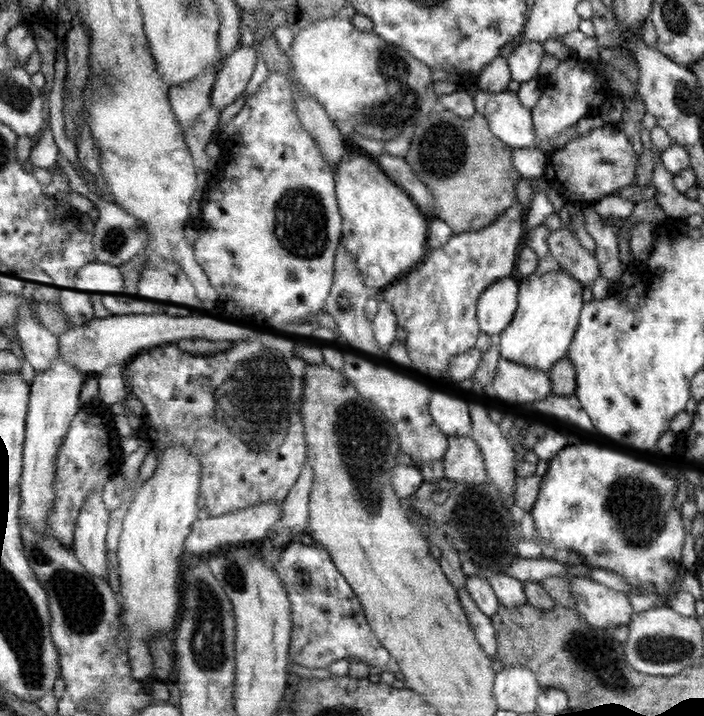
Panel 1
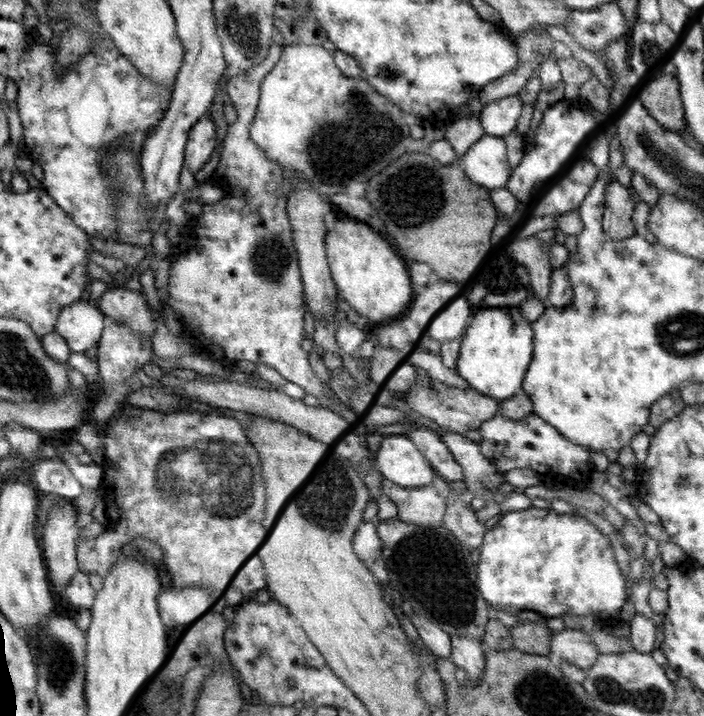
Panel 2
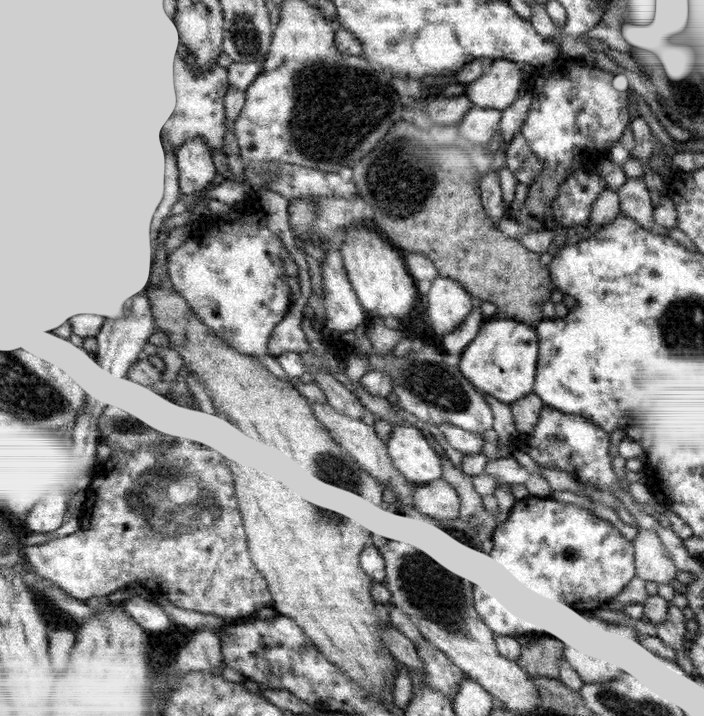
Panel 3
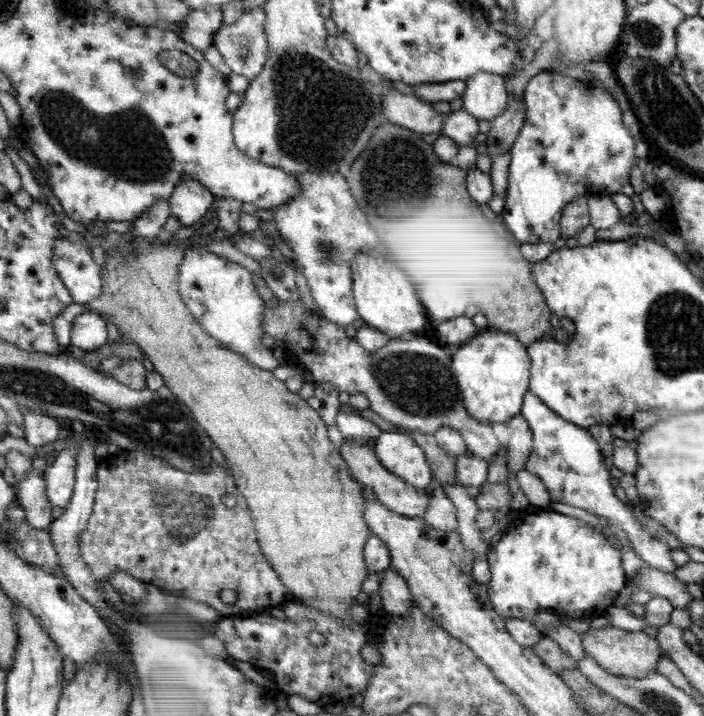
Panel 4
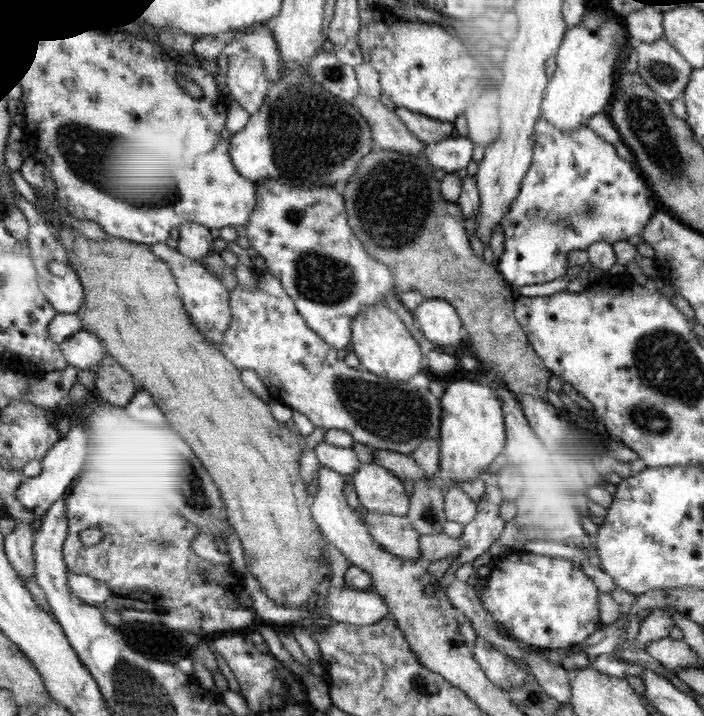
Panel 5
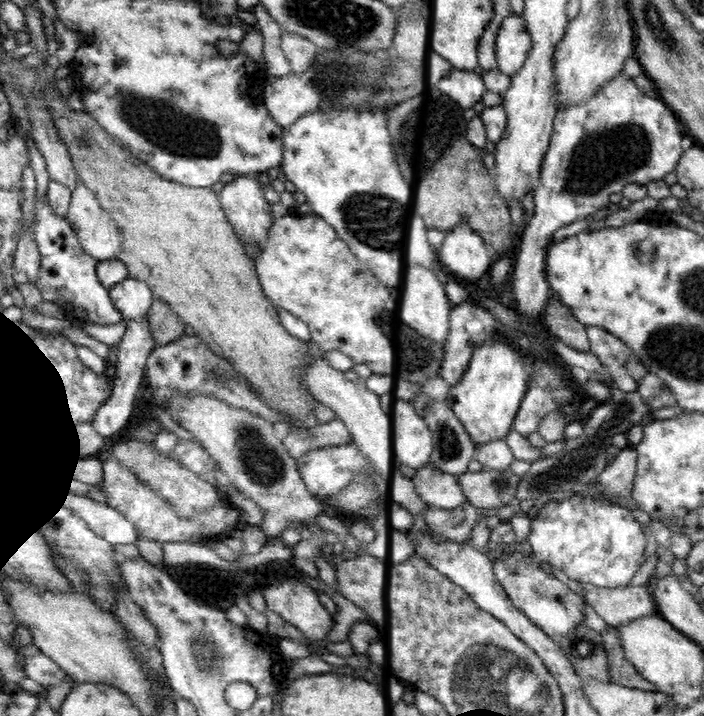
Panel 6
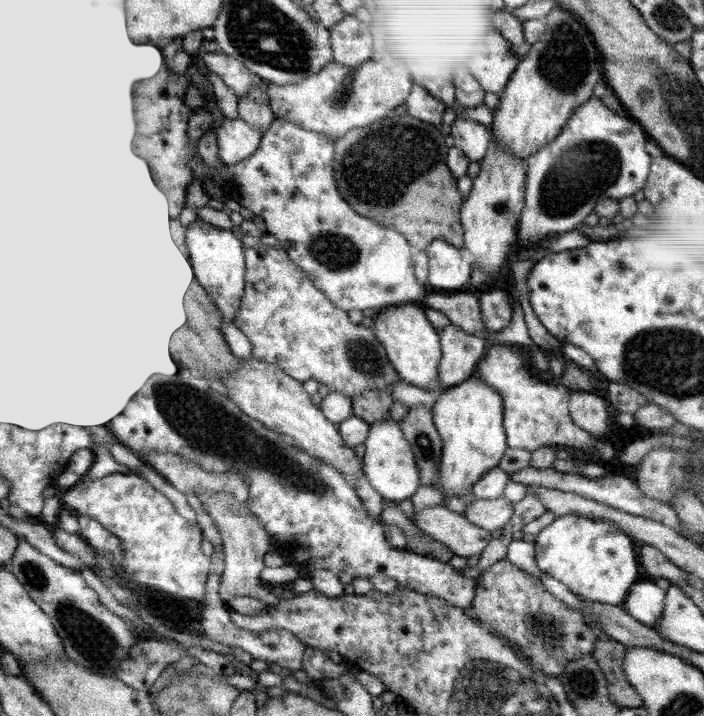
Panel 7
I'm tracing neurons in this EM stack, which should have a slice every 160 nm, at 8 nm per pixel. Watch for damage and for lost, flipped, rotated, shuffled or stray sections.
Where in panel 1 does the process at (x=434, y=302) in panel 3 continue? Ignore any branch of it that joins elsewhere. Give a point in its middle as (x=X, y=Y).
(x=495, y=310)

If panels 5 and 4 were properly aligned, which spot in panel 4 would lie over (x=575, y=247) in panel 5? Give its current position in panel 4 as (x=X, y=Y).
(x=579, y=205)

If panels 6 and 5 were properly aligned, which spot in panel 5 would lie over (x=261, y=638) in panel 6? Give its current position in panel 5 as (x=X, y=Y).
(x=205, y=692)

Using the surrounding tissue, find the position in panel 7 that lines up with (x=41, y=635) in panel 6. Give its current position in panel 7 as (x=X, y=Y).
(x=19, y=676)

